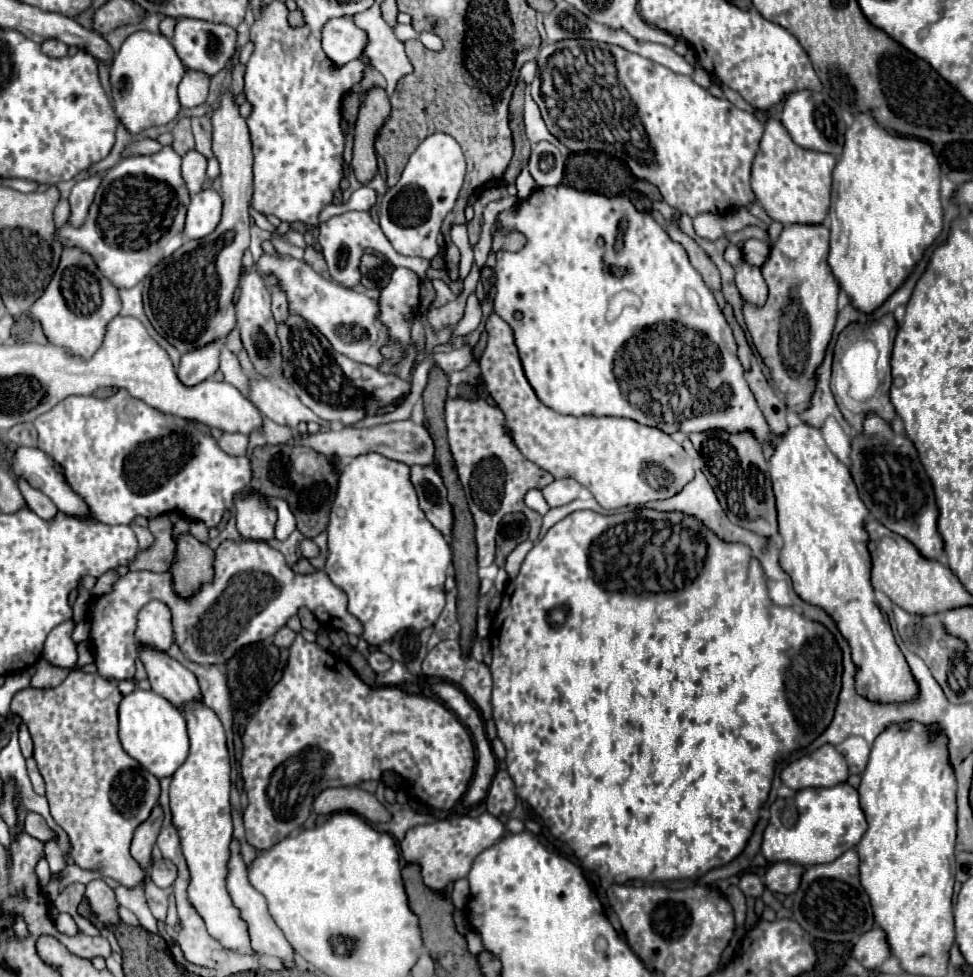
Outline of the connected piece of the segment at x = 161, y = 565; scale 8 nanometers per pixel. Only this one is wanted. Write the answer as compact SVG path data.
M164 516L150 520L150 530L156 538L156 542L148 548L136 554L134 562L130 564L130 570L150 570L150 572L170 572L174 562L176 544L170 536L170 526L166 524Z

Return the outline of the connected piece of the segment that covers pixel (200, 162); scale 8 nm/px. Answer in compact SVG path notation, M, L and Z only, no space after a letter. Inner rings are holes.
M190 150L182 158L182 178L190 190L190 194L200 192L202 182L206 180L206 156L198 150Z

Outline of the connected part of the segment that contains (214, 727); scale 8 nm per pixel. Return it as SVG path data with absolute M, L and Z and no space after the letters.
M192 700L180 706L190 734L190 754L186 762L174 772L170 784L172 822L178 828L182 852L188 862L192 880L188 886L188 900L204 918L208 932L226 948L238 952L252 952L246 922L232 906L226 892L226 862L232 840L230 816L230 756L226 748L224 726L218 716L206 708L202 700Z

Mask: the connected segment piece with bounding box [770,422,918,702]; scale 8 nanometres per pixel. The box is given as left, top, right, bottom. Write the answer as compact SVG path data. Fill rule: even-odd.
M800 422L798 426L790 426L786 436L780 436L780 442L776 444L770 458L770 478L776 494L778 530L784 540L780 564L790 574L796 594L802 600L824 608L838 624L842 636L848 640L852 648L852 660L858 666L856 690L862 696L880 702L904 702L914 698L918 694L918 684L894 640L888 616L878 608L874 590L870 586L872 560L866 548L868 534L864 530L868 508L858 498L850 470L832 454L818 428Z

